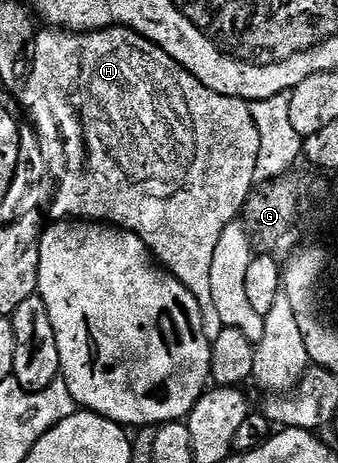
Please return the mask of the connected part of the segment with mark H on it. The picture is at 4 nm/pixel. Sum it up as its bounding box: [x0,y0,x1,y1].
[22,26,259,343]

